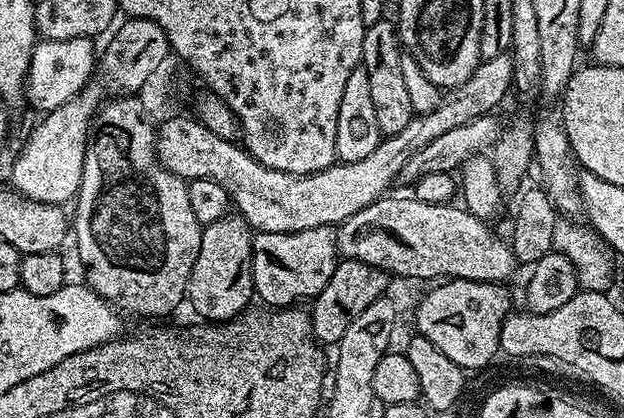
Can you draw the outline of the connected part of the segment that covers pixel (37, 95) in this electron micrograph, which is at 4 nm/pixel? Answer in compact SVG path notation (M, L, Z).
M89 37L80 39L52 39L51 41L39 40L32 51L30 66L26 72L26 88L24 90L25 100L30 100L34 109L39 109L39 114L45 115L56 111L56 107L64 107L75 95L83 92L90 81L90 76L96 73L96 49L95 42Z

